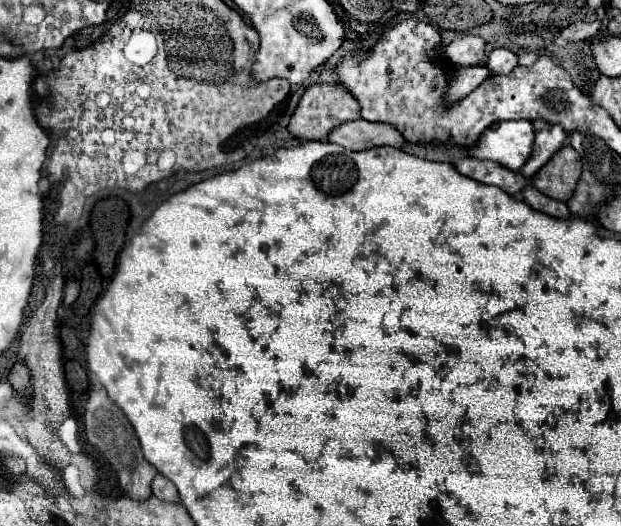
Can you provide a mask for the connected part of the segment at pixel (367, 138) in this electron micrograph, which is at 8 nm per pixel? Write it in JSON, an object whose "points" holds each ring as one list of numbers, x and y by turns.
{"points":[[356,119,352,123,338,125,328,135,330,143,338,143,350,151,364,151,372,147,398,147,404,145,404,137,392,129,392,125,380,125,380,123,368,123,364,119]]}

